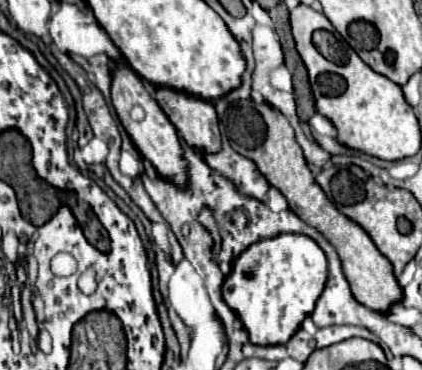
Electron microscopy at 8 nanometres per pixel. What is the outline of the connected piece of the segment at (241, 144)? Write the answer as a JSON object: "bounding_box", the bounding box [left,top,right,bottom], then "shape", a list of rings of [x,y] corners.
{"bounding_box":[226,100,402,312],"shape":[[[234,100],[226,114],[230,146],[238,154],[250,158],[258,166],[258,170],[266,176],[266,180],[284,194],[290,210],[296,216],[300,216],[306,224],[314,226],[336,248],[354,298],[374,312],[384,312],[388,310],[390,304],[400,300],[402,290],[398,286],[396,276],[392,274],[390,262],[378,252],[370,236],[358,224],[354,224],[348,216],[334,208],[334,204],[316,184],[302,154],[302,148],[294,138],[294,128],[286,120],[286,116],[274,106],[258,104],[254,100]]]}

